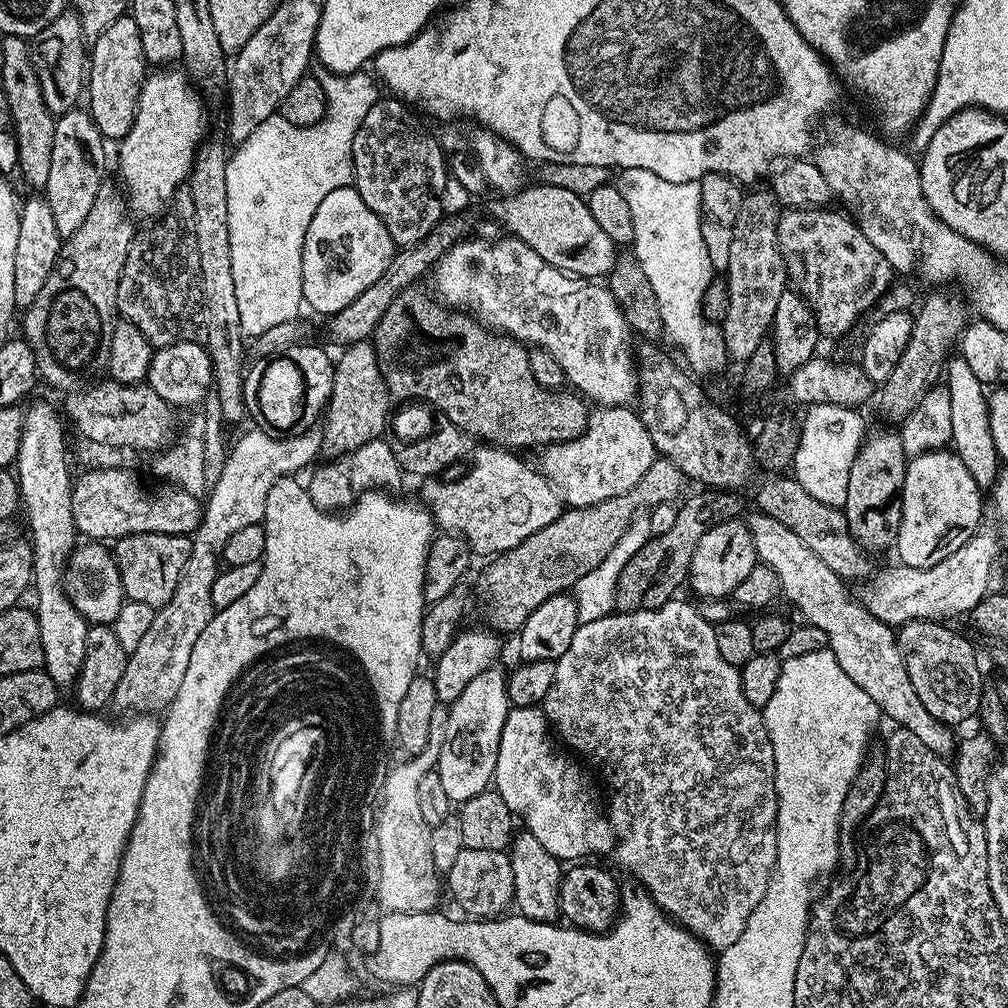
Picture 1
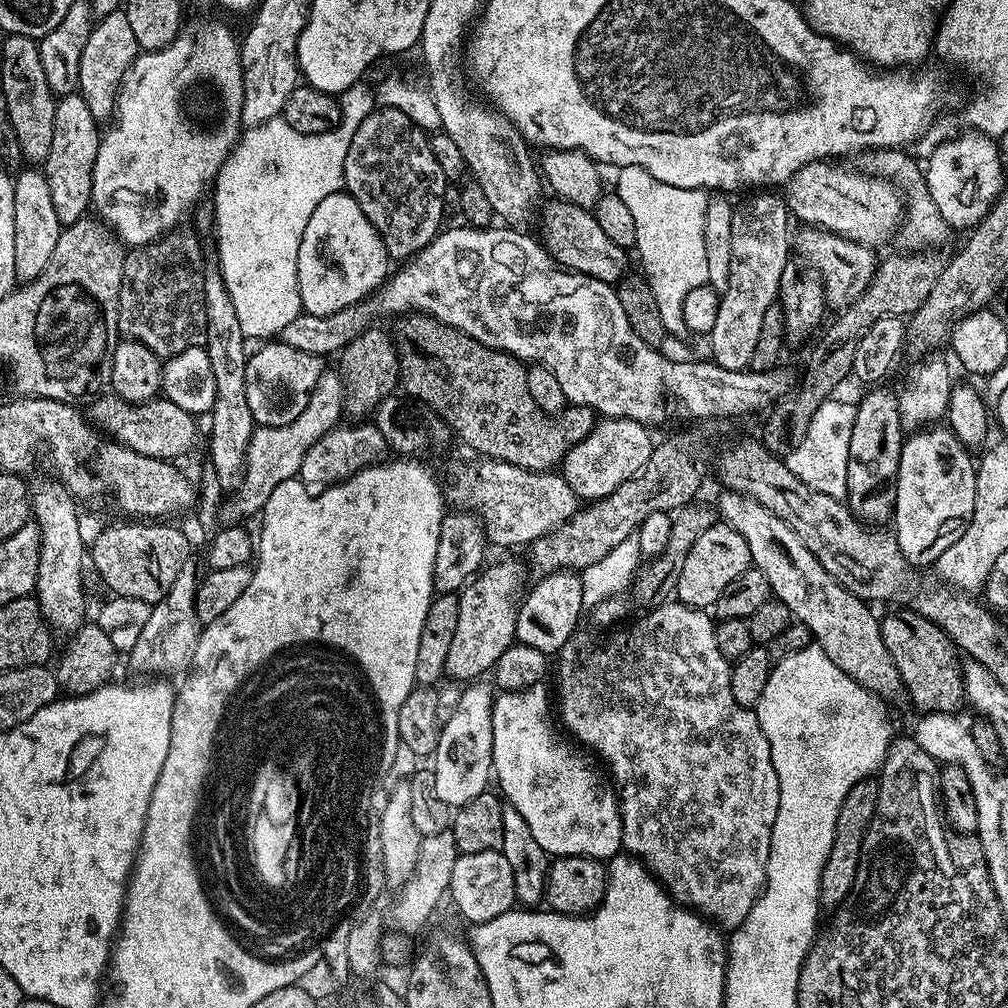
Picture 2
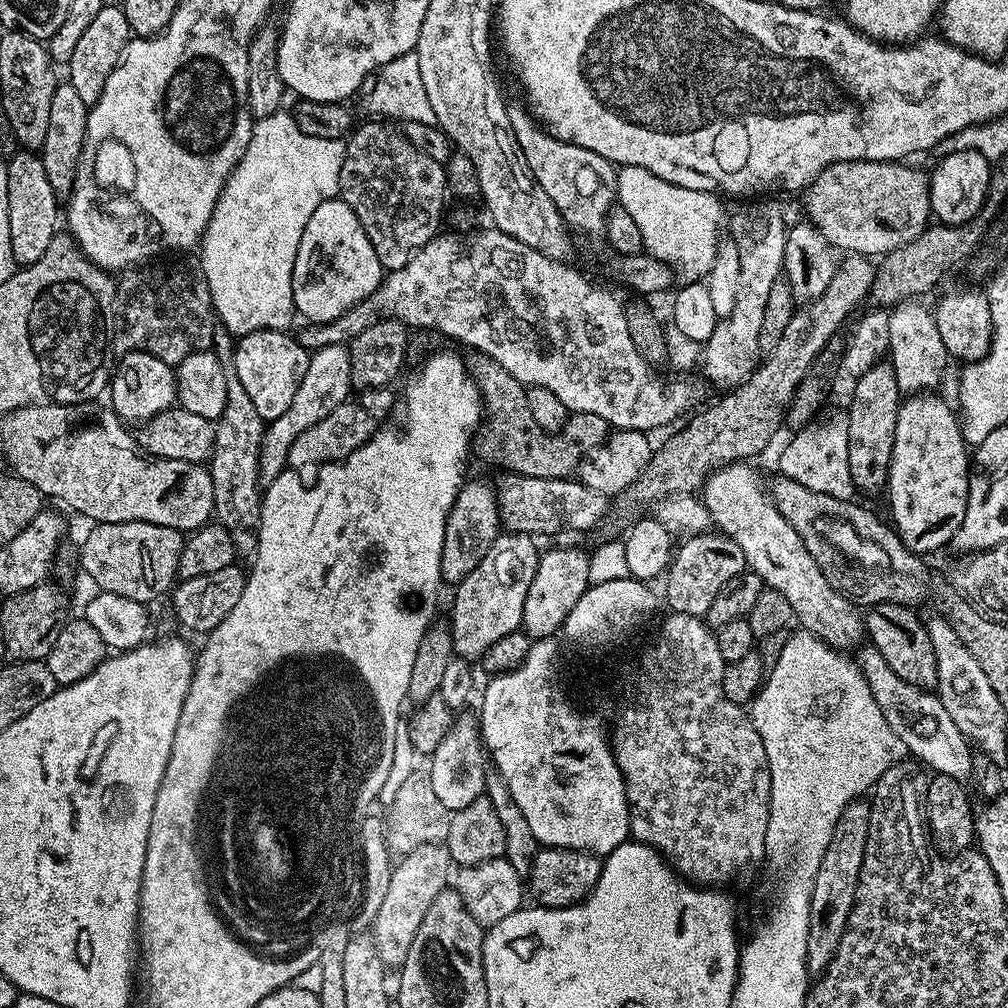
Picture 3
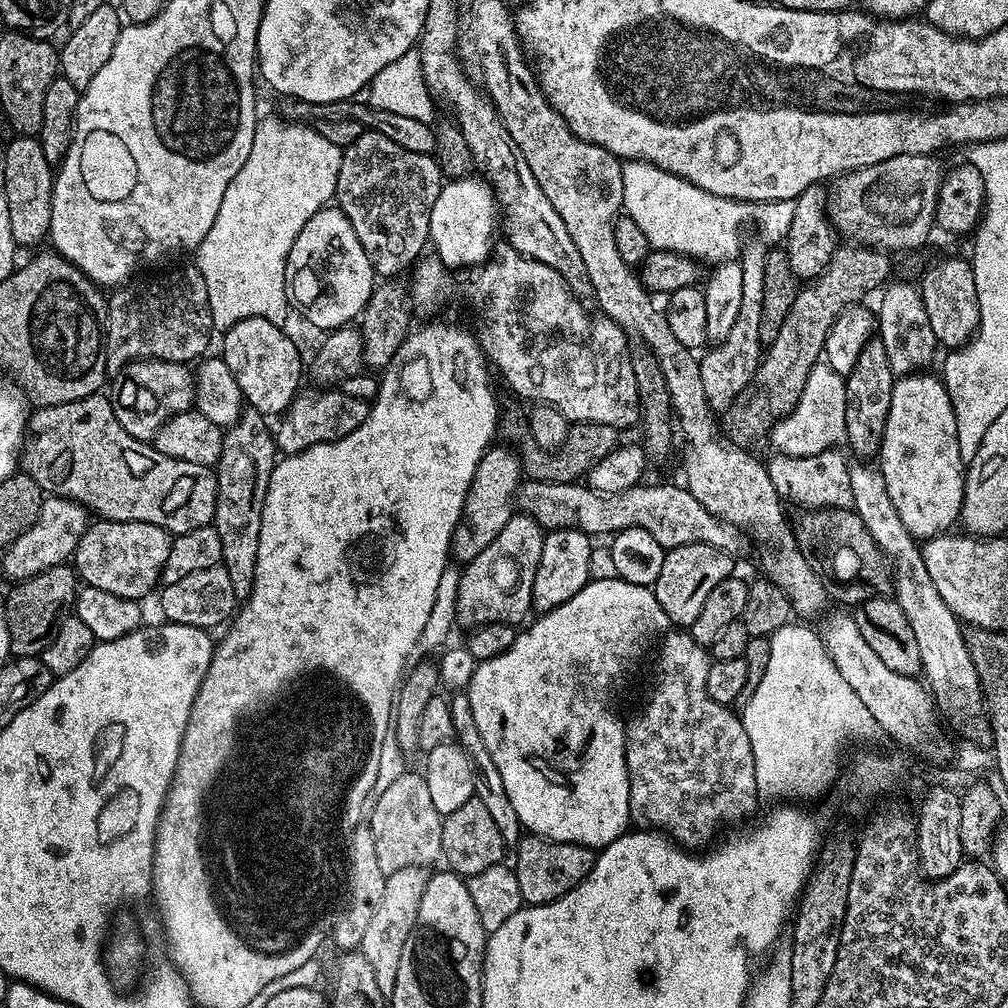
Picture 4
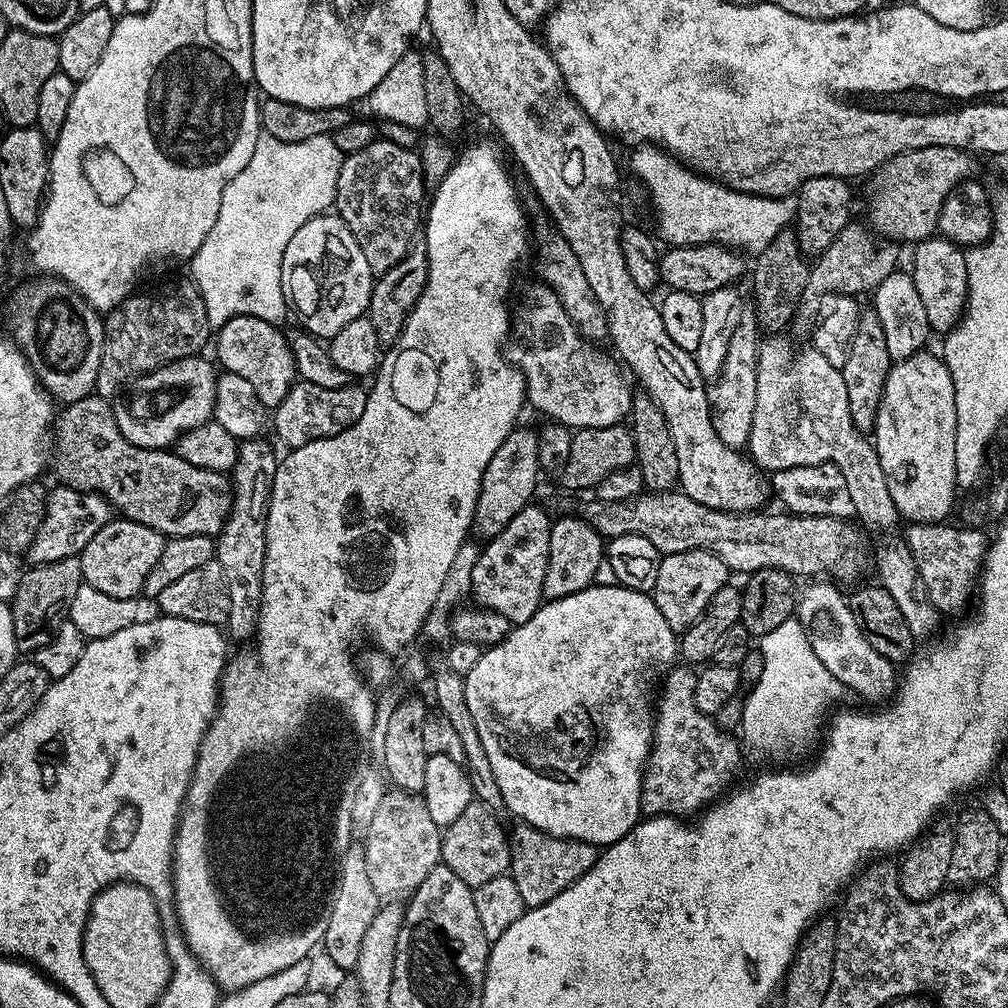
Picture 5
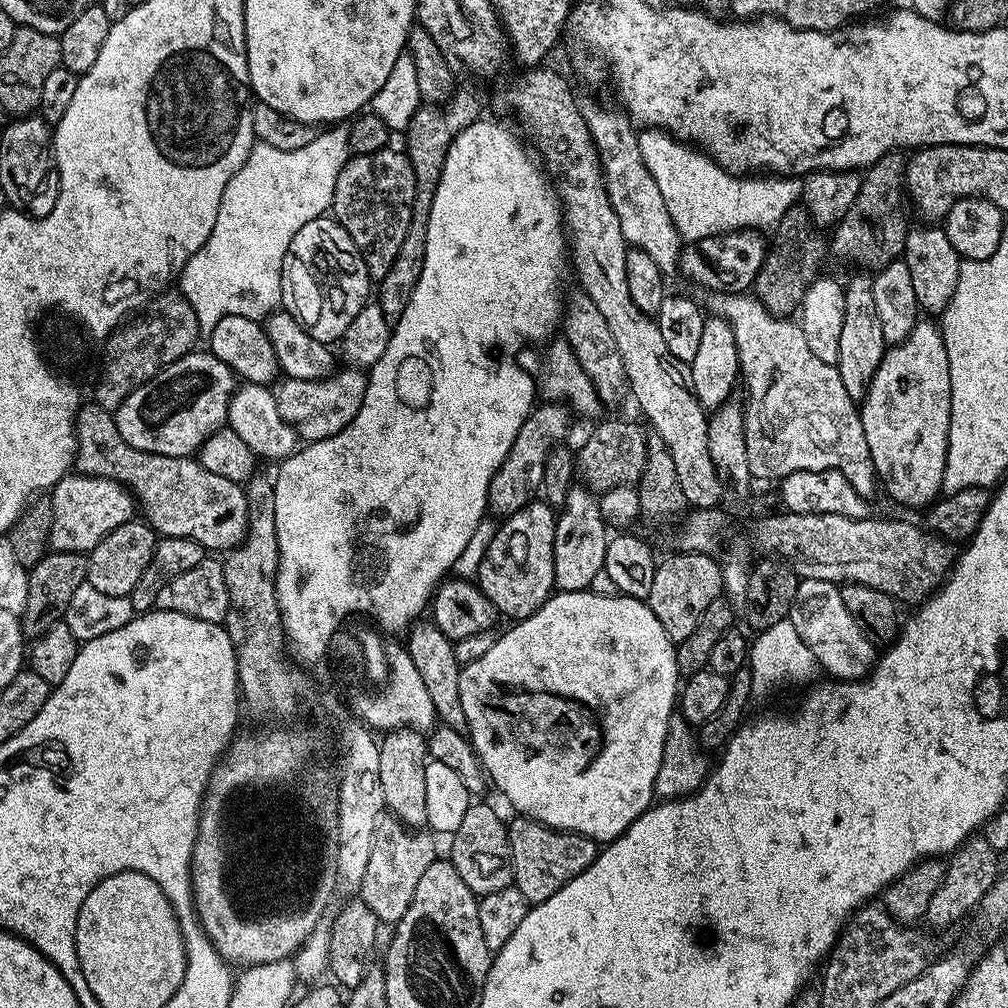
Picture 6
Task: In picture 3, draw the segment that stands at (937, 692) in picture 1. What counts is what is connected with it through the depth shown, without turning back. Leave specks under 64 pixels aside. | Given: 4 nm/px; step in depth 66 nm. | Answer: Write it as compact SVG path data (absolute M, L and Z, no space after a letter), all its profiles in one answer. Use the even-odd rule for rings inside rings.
M874 604L866 612L866 636L871 647L886 660L903 682L918 688L935 689L938 670L934 658L934 646L930 642L927 623L915 616L911 607L902 604Z

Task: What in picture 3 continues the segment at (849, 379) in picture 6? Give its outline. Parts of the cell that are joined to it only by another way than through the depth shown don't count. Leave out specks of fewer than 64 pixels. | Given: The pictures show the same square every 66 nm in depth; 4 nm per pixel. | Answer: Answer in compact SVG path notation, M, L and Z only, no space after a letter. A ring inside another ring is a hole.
M891 363L875 364L866 374L855 377L852 401L848 404L848 457L852 483L861 493L871 488L883 489L888 482L890 458L894 454L894 430L898 422L898 410L902 403L902 393L898 378L894 378Z

